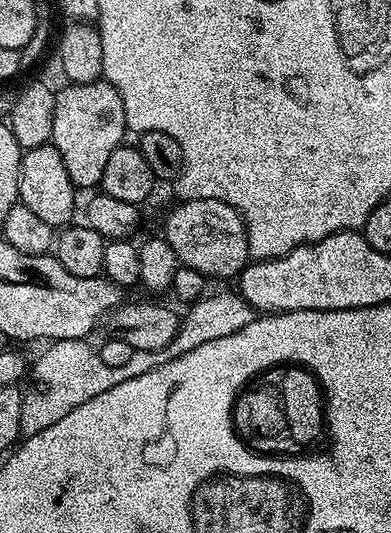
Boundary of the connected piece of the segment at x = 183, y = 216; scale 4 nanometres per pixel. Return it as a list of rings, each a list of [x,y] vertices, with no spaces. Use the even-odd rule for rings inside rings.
[[[217,198],[184,200],[176,205],[168,214],[161,235],[173,246],[173,254],[177,254],[180,265],[197,270],[212,281],[238,277],[251,255],[242,214],[225,202],[217,202]]]

